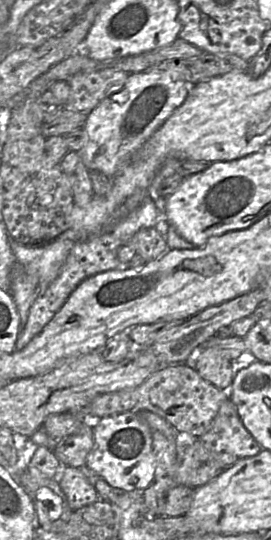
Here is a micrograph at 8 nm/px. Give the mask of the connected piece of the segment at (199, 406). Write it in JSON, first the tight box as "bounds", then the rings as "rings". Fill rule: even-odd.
{"bounds":[84,364,226,437],"rings":[[[175,364],[155,371],[135,388],[97,396],[85,408],[84,415],[103,418],[124,412],[150,411],[170,423],[179,434],[200,437],[208,430],[226,399],[226,391],[202,379],[190,365]]]}

